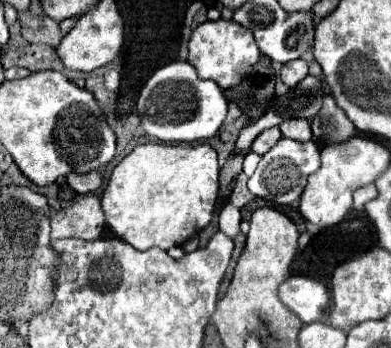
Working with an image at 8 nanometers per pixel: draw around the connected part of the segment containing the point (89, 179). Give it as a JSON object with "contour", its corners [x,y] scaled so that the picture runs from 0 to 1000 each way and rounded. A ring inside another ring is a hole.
{"contour":[[[233,491],[233,497],[217,497],[217,503],[202,503],[202,497],[176,497],[171,503],[171,526],[176,537],[192,549],[192,555],[238,555],[238,549],[253,549],[258,526],[263,526],[263,509],[258,497],[248,491]]]}

